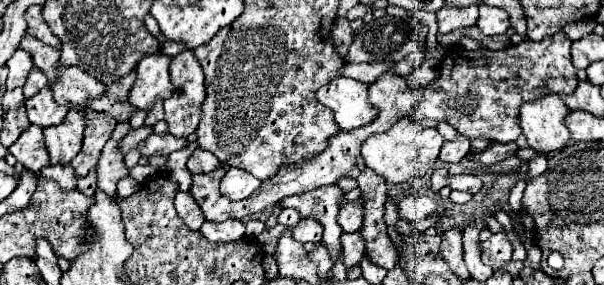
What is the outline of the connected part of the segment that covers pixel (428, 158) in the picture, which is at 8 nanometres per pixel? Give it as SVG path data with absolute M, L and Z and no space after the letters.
M409 115L397 119L397 123L381 133L381 135L371 135L363 147L361 155L365 159L365 165L371 167L377 175L381 175L387 183L403 183L413 177L421 177L427 171L433 171L433 163L439 157L439 149L443 145L443 137L437 133L437 129L423 127L415 123Z

